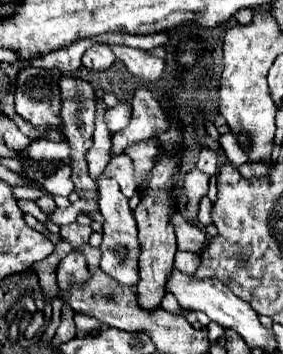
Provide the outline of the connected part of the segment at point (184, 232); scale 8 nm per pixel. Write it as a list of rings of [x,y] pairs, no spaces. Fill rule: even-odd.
[[[175,211],[171,215],[171,223],[173,223],[175,235],[177,235],[177,249],[179,251],[201,251],[203,249],[207,235],[199,227],[187,223],[179,211]]]

